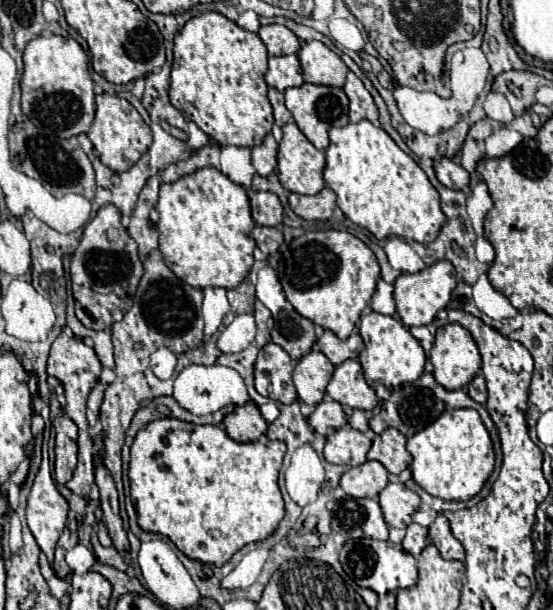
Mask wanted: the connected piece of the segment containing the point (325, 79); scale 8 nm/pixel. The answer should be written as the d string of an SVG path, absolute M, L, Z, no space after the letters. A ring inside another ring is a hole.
M306 41L298 53L302 63L302 77L306 83L342 87L346 81L348 67L332 49L322 41Z

